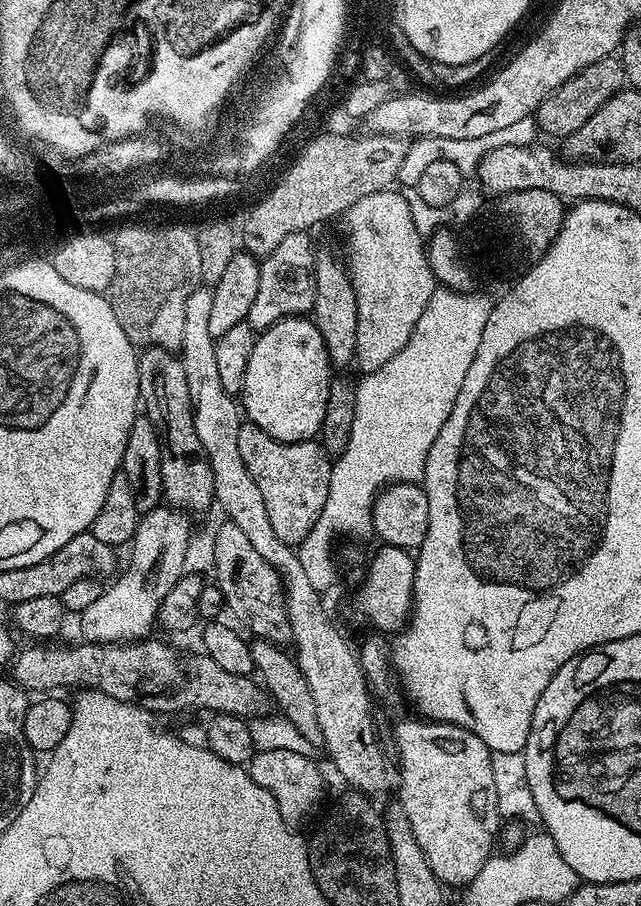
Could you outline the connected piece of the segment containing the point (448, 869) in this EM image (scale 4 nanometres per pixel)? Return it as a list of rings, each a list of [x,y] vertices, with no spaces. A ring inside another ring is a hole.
[[[415,718],[416,720],[400,720],[396,724],[396,752],[400,755],[400,797],[398,803],[404,809],[404,816],[410,818],[410,826],[414,830],[414,838],[418,838],[418,846],[426,854],[426,862],[430,862],[430,870],[440,879],[441,885],[448,884],[467,885],[482,870],[482,866],[487,862],[489,856],[493,855],[494,848],[492,843],[496,844],[498,840],[498,829],[502,823],[502,817],[496,808],[496,795],[494,794],[494,774],[490,770],[492,753],[470,730],[459,728],[457,724],[442,724],[438,720],[425,720]]]

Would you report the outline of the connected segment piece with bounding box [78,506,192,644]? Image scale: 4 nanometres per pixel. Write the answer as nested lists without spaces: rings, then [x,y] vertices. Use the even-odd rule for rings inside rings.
[[[161,506],[141,515],[140,525],[137,526],[130,545],[132,557],[129,558],[124,573],[122,568],[115,577],[117,580],[112,585],[109,583],[103,594],[91,606],[86,606],[84,612],[79,613],[80,632],[84,635],[81,637],[85,641],[94,644],[126,644],[139,642],[153,635],[152,627],[157,627],[163,599],[186,572],[184,563],[188,560],[188,539],[192,536],[192,528],[187,519],[189,520],[189,517],[181,509],[171,506]]]

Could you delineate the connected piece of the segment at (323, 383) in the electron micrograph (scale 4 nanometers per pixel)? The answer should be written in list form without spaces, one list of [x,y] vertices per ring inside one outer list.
[[[286,316],[274,322],[274,326],[270,326],[265,332],[259,333],[254,342],[254,350],[250,350],[250,362],[246,362],[246,378],[242,393],[243,415],[251,423],[266,430],[270,438],[278,438],[282,442],[313,439],[320,431],[322,418],[326,418],[329,379],[328,351],[326,342],[322,342],[318,326],[310,318]]]

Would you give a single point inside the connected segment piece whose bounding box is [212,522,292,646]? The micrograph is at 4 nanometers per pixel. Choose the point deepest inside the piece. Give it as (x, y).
(252, 589)

